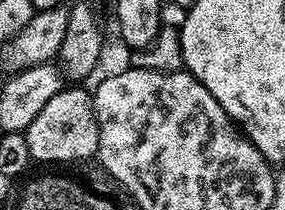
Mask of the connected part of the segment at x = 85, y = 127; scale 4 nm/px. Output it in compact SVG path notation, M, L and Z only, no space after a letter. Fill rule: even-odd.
M64 87L60 89L41 111L37 111L37 119L29 123L25 130L25 136L29 143L32 162L39 161L83 161L86 157L94 158L99 152L99 119L97 116L97 105L89 94L83 90L83 87Z

